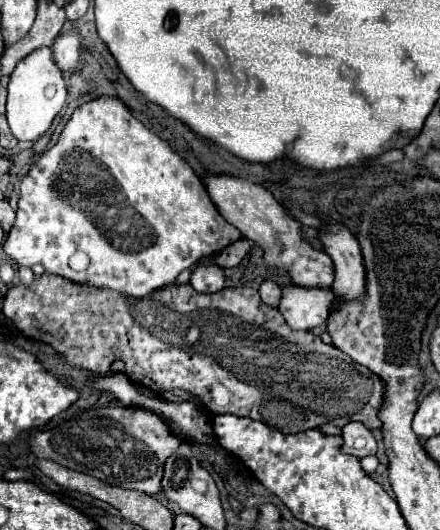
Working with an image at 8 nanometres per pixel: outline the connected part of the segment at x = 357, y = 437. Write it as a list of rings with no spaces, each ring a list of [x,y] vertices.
[[[359,421],[355,423],[347,423],[347,427],[343,427],[343,447],[341,451],[347,455],[353,455],[357,459],[363,459],[367,455],[375,455],[377,453],[377,443],[373,433]]]

